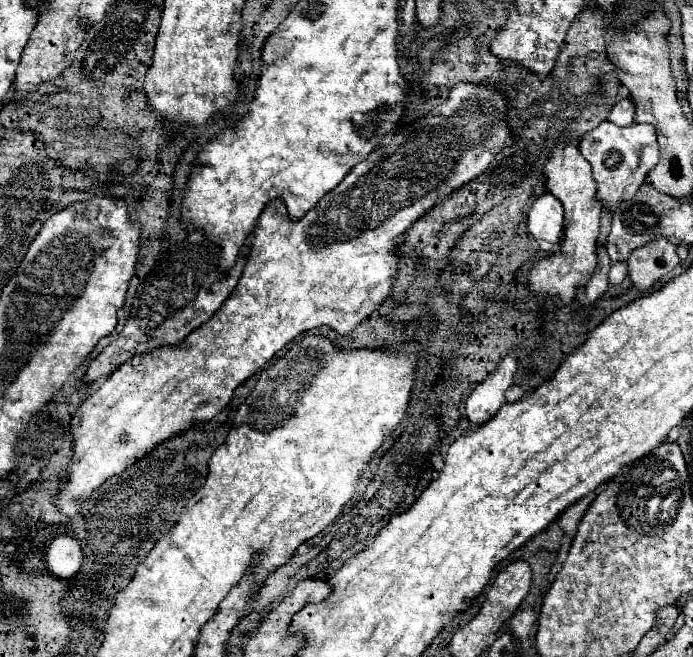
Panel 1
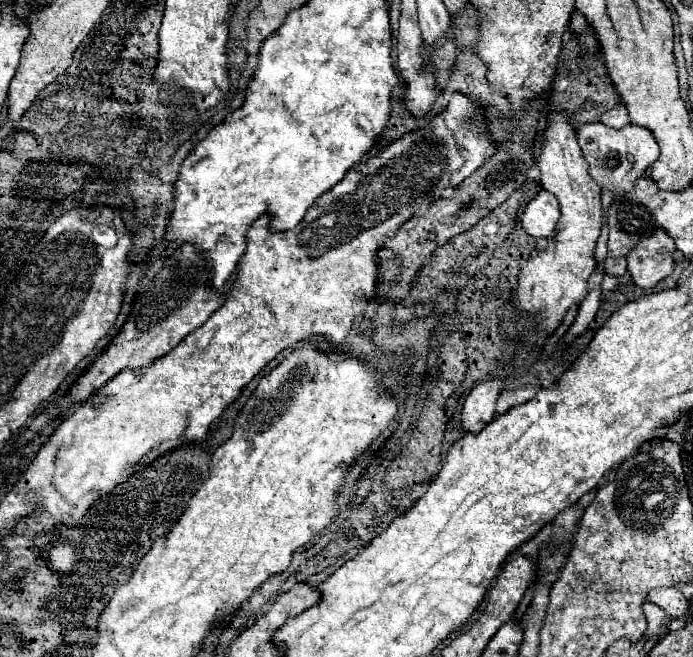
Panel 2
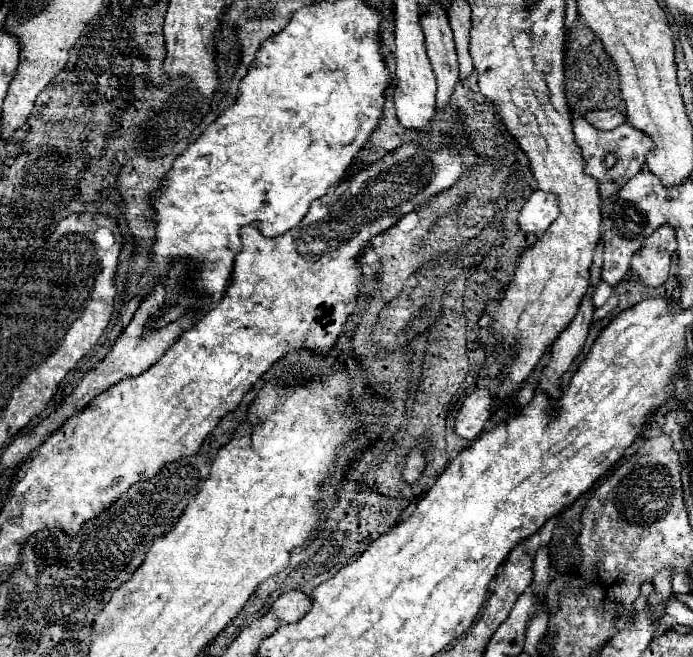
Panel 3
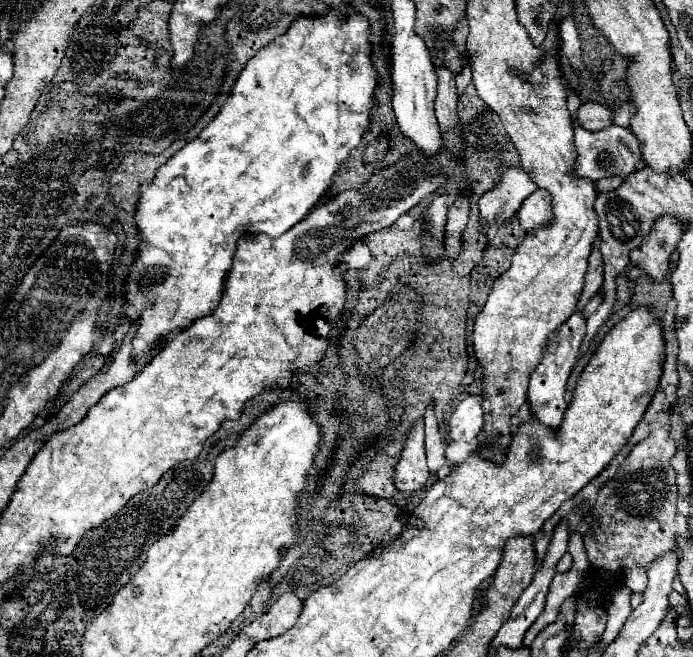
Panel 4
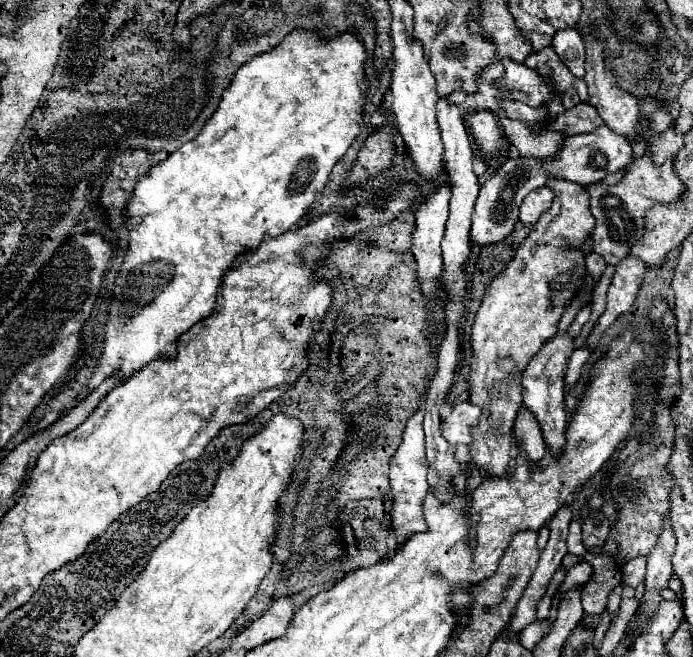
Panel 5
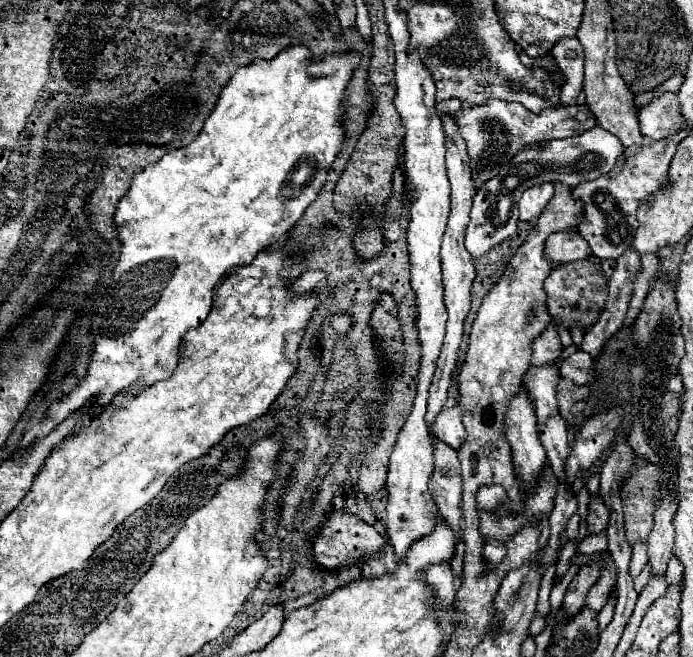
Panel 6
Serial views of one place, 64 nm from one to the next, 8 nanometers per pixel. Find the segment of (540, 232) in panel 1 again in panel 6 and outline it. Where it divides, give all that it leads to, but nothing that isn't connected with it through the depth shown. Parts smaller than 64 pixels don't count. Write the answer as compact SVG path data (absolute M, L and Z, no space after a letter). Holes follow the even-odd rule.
M548 182L548 184L542 184L542 186L536 186L536 188L528 188L522 198L520 198L520 204L518 204L518 210L520 210L520 220L522 222L532 222L534 218L540 216L540 212L548 206L548 202L552 200L554 196L554 186Z

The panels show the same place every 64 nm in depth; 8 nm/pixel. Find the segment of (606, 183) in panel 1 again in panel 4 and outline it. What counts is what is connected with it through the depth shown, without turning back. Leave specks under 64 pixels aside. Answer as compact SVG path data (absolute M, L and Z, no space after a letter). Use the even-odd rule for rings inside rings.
M574 94L568 96L568 109L573 120L574 144L576 144L576 152L578 152L576 176L590 178L590 180L596 182L596 180L608 178L608 176L620 176L624 180L632 172L636 172L638 162L642 160L642 142L634 136L634 132L630 132L630 128L612 126L608 130L600 130L598 136L596 136L596 132L588 132L580 124L575 123L574 120L578 112L578 98Z

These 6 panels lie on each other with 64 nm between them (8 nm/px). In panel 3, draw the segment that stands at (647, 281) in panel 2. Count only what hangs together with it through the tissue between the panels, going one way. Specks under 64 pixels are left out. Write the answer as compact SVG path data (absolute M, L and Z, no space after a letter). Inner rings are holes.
M660 226L652 236L644 240L640 250L632 256L632 270L638 276L638 282L644 286L660 286L670 276L672 250L666 250L666 244L674 242L674 232L668 226Z

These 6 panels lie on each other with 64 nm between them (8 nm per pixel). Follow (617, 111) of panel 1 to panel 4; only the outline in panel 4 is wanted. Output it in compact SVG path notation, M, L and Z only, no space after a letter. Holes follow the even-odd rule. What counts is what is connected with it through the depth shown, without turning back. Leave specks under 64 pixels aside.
M586 102L578 110L578 122L588 130L610 128L614 124L612 118L614 118L614 110L596 102Z

